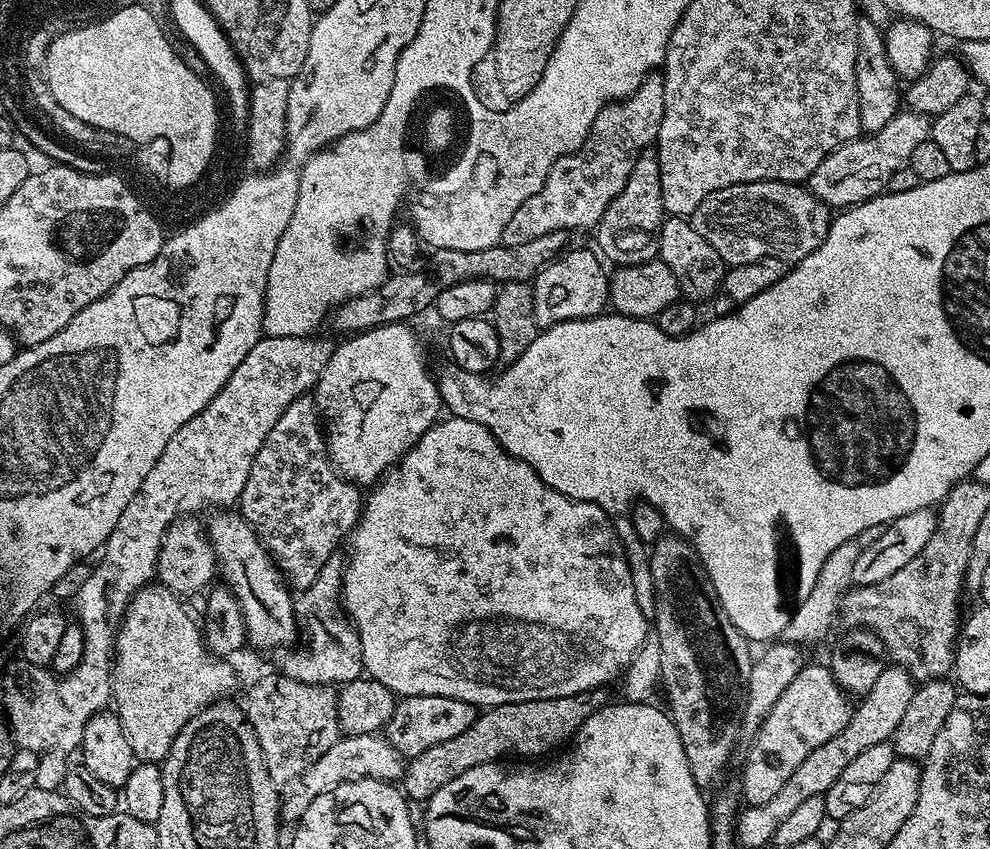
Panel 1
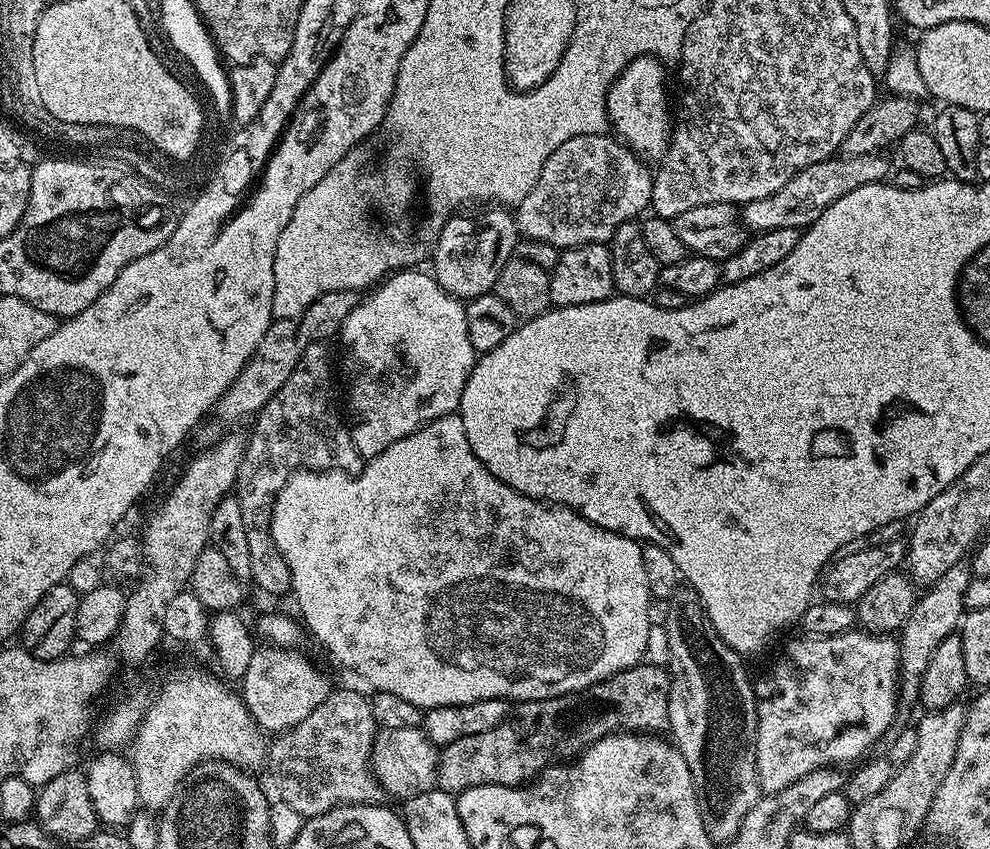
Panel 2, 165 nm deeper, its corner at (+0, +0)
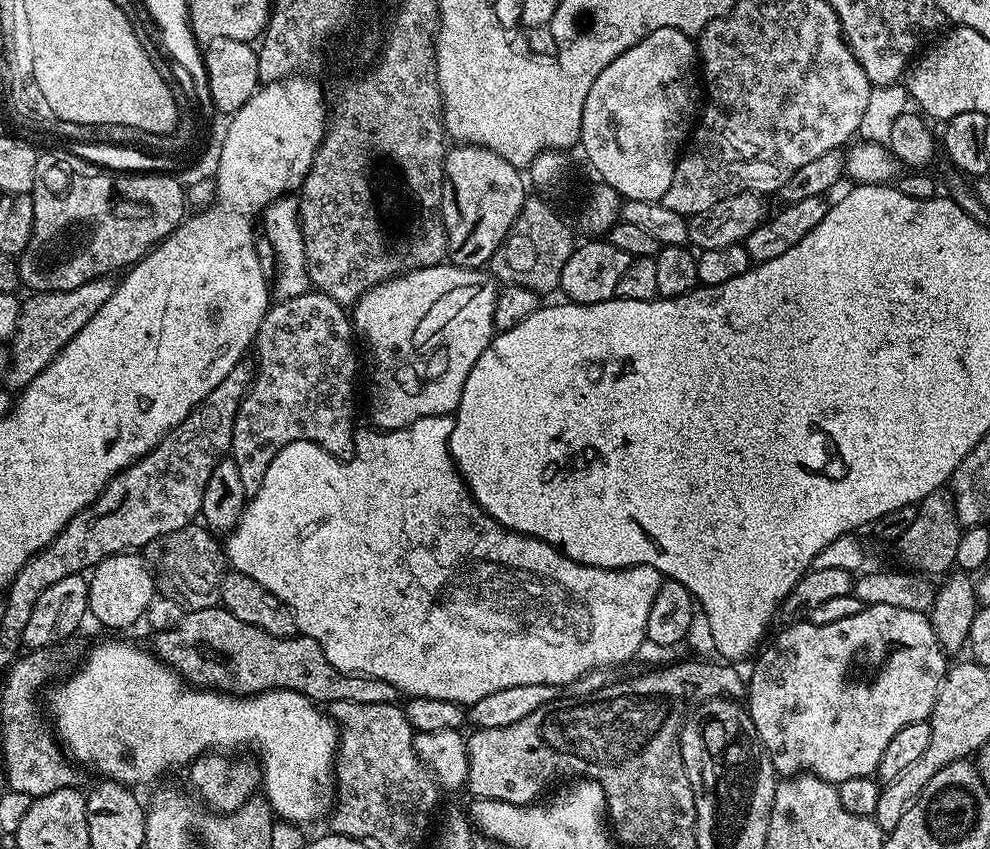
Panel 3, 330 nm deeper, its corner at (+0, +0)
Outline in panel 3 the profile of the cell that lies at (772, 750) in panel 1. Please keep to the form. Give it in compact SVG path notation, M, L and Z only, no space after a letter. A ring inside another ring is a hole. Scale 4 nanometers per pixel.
M869 604L858 614L853 614L850 618L842 618L839 622L830 622L829 624L801 622L789 624L780 631L784 632L777 634L776 641L764 653L762 653L763 651L759 653L760 661L753 666L752 677L749 675L746 680L748 716L754 722L756 733L764 743L764 749L768 751L768 757L774 766L777 777L791 778L801 774L811 774L817 776L819 780L838 785L846 782L846 778L872 776L878 762L882 762L882 750L886 750L886 746L890 746L890 738L894 738L894 734L898 734L898 730L902 730L907 724L928 720L931 717L932 707L936 704L938 690L942 686L945 674L948 673L950 660L934 634L931 619L925 613L902 610L902 606Z

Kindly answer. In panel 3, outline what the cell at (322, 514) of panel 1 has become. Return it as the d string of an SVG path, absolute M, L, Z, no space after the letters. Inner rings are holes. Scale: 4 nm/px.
M309 290L303 292L298 298L282 300L273 303L268 309L268 313L262 318L262 326L258 330L254 341L254 379L251 388L244 394L244 401L240 403L240 408L236 411L234 418L234 434L232 435L232 450L230 458L238 466L238 475L242 477L242 486L250 493L256 493L258 486L262 486L262 478L266 474L266 466L274 462L274 454L282 450L290 442L314 442L321 446L327 446L332 455L339 460L350 460L356 455L358 447L358 427L356 428L356 348L352 345L354 341L354 329L349 313L345 305L338 303L334 298L327 296L324 292Z

